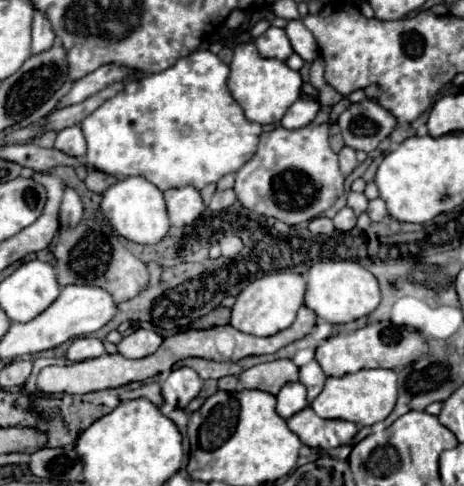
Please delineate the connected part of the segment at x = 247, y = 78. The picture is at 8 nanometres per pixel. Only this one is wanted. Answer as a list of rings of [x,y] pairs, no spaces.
[[[241,43],[235,47],[235,55],[231,61],[231,75],[229,75],[229,91],[233,99],[243,107],[245,117],[255,123],[279,123],[289,105],[301,97],[301,75],[299,71],[293,71],[287,67],[285,61],[277,59],[265,59],[259,55],[257,47],[249,43]]]

